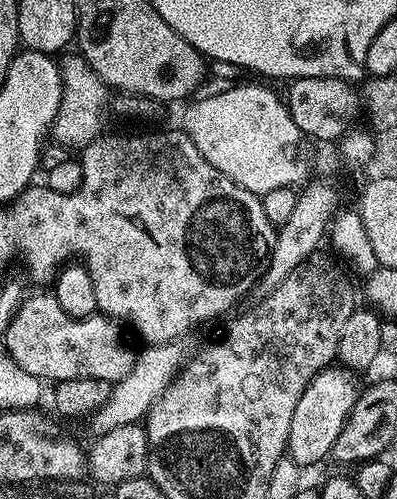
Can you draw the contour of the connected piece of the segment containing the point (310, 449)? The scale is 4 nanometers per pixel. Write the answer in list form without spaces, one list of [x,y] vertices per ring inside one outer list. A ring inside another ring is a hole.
[[[327,367],[318,372],[308,383],[304,395],[300,395],[300,403],[296,403],[286,447],[289,460],[295,461],[299,467],[327,460],[332,443],[336,443],[336,435],[340,435],[352,407],[359,399],[360,389],[350,382],[351,374],[345,368],[334,368]]]

